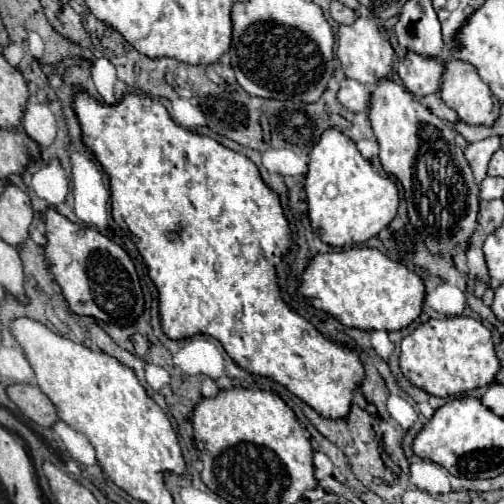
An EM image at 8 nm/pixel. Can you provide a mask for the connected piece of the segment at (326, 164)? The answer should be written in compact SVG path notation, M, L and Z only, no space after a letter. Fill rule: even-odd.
M326 129L312 149L304 195L312 231L330 247L358 245L378 235L394 219L400 201L396 183L376 173L360 155L354 141L338 129Z

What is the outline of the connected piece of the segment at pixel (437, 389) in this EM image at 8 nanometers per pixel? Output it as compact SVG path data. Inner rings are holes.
M470 317L428 319L420 323L400 343L400 371L404 377L434 397L454 397L496 381L500 361L494 351L490 331Z

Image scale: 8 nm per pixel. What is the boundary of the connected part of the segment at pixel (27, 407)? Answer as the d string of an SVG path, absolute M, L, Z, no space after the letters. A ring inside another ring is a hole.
M14 383L8 387L8 397L18 405L18 409L42 427L52 427L56 421L56 407L52 401L40 391L38 385L28 383Z

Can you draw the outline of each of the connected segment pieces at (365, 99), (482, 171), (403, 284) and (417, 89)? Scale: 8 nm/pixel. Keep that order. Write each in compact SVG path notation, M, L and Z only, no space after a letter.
M344 79L340 83L340 91L338 91L338 101L352 113L362 113L368 111L368 103L370 103L370 91L354 81L354 79Z
M496 135L488 137L488 139L482 139L482 141L476 141L476 143L466 143L464 155L466 155L478 183L486 177L488 161L498 151L498 147L500 147L500 137L496 137Z
M370 247L318 253L308 261L298 281L298 295L304 297L312 307L330 313L346 327L366 331L398 331L410 325L422 313L426 295L424 281L416 273Z
M406 53L396 63L398 75L406 89L418 97L440 91L440 79L444 73L444 61L440 59L426 59L416 53Z

